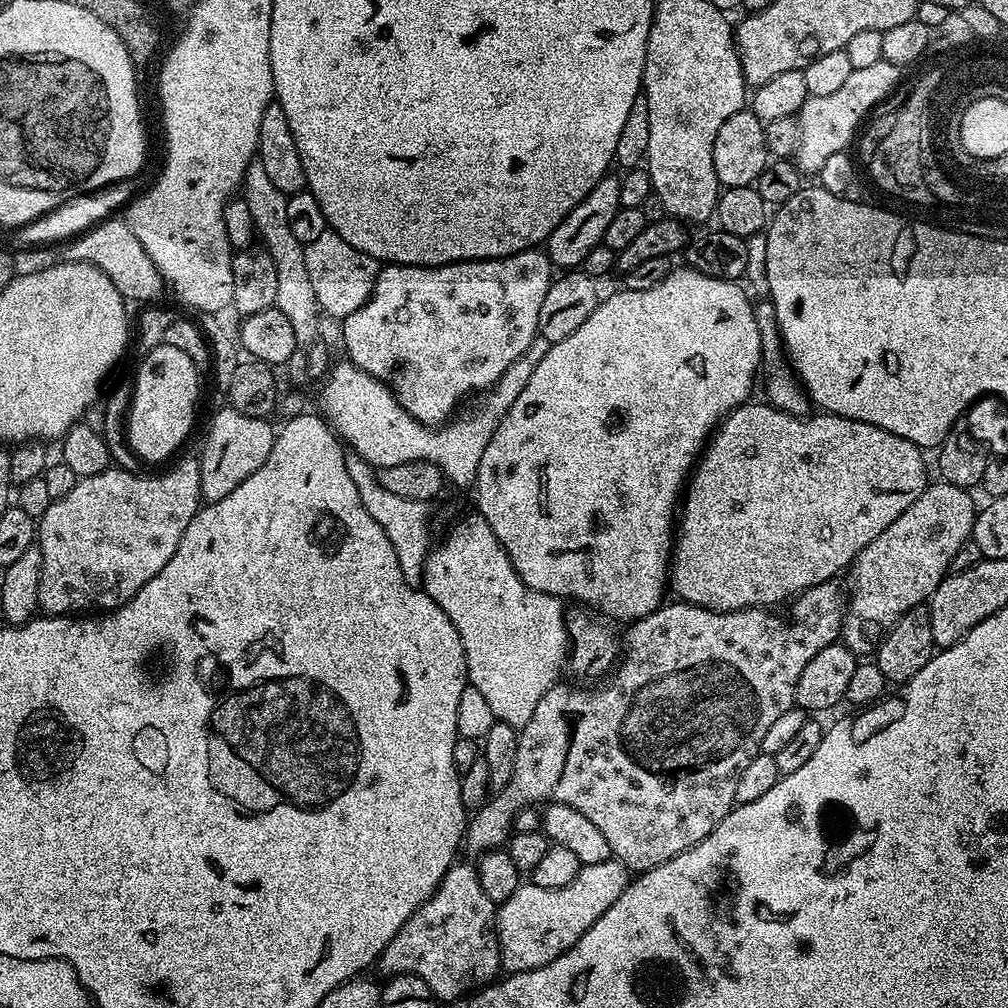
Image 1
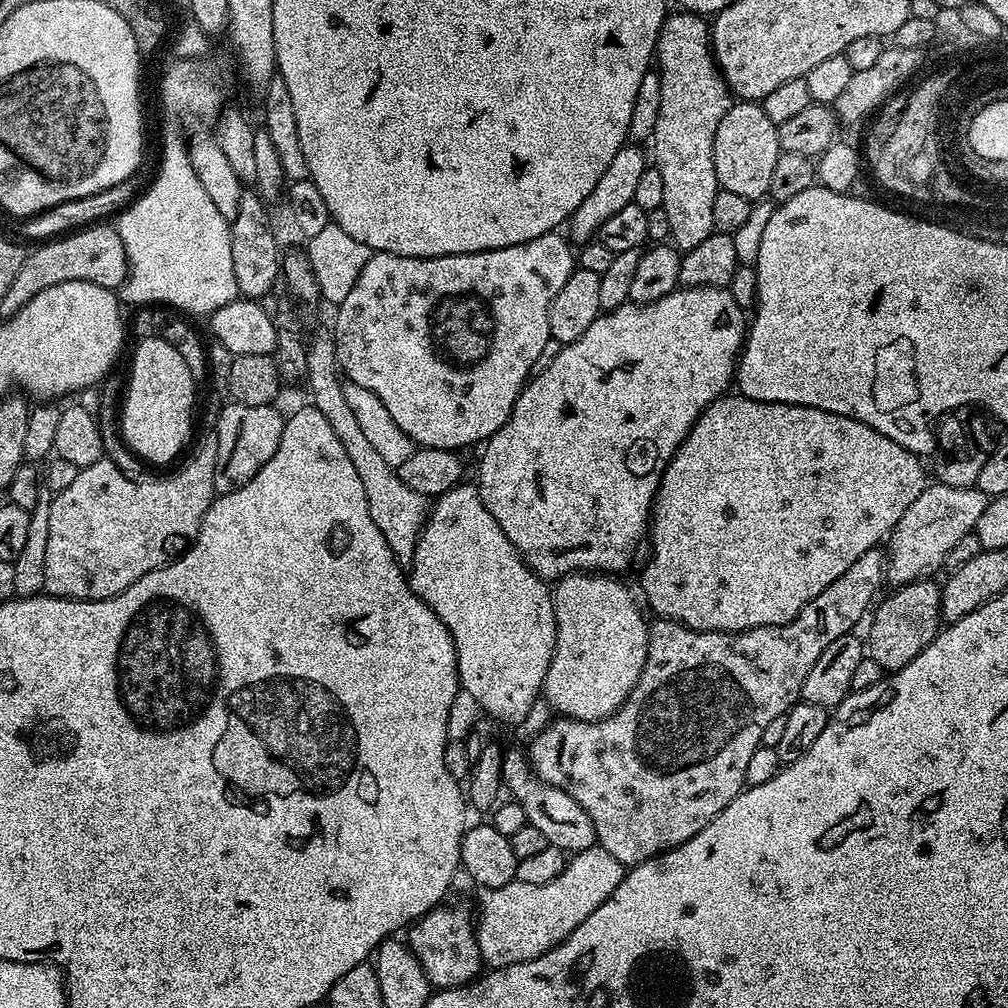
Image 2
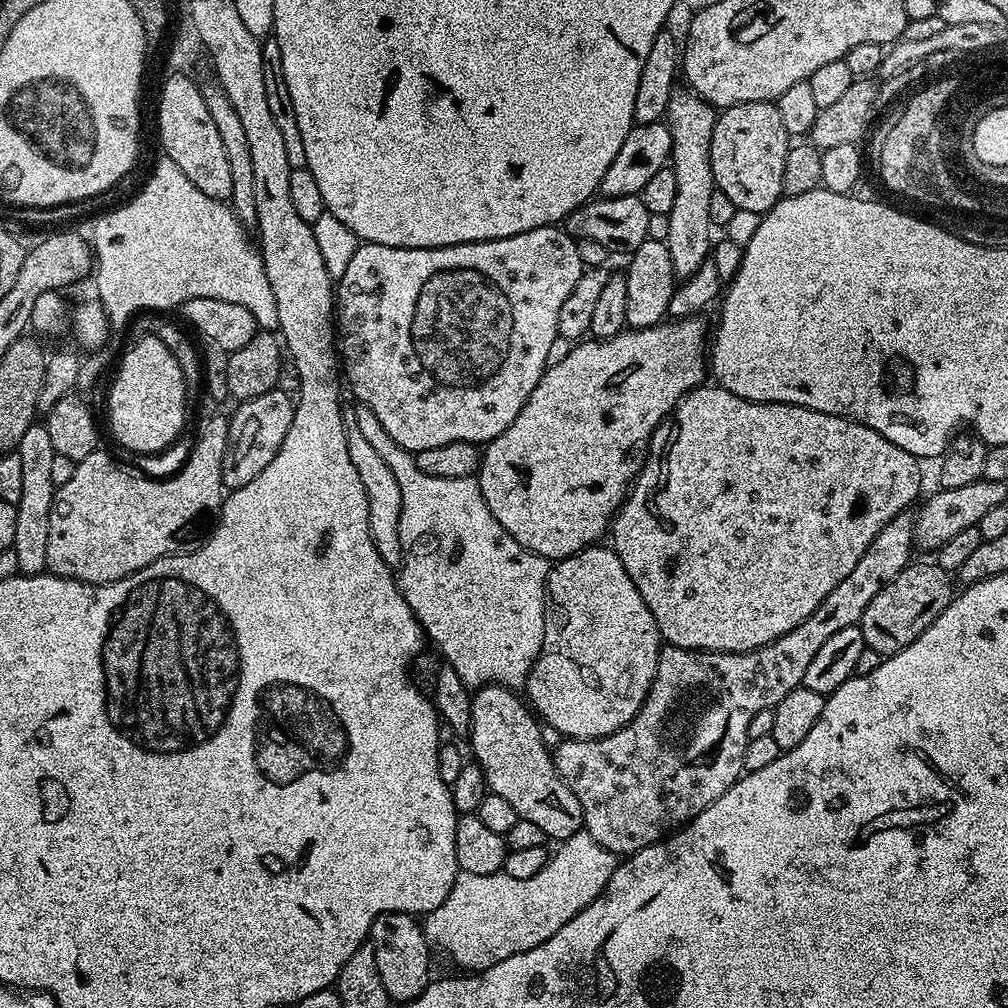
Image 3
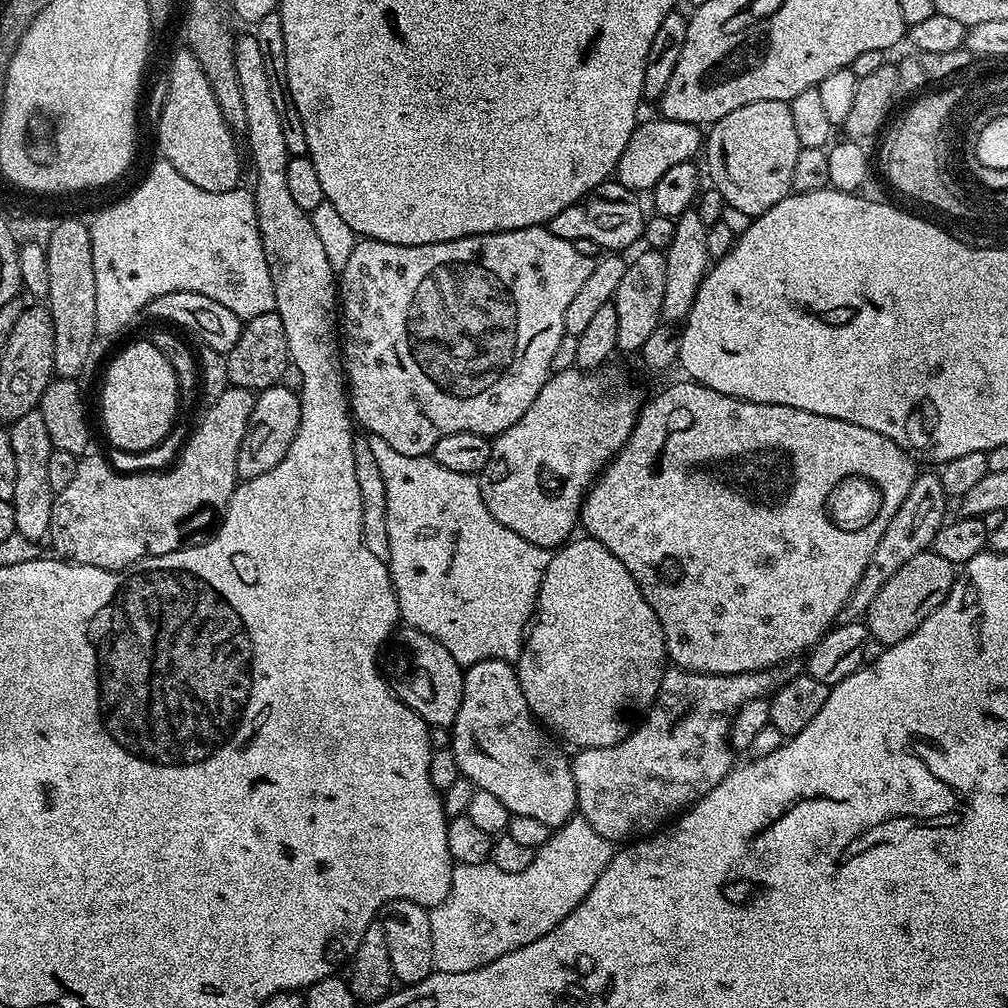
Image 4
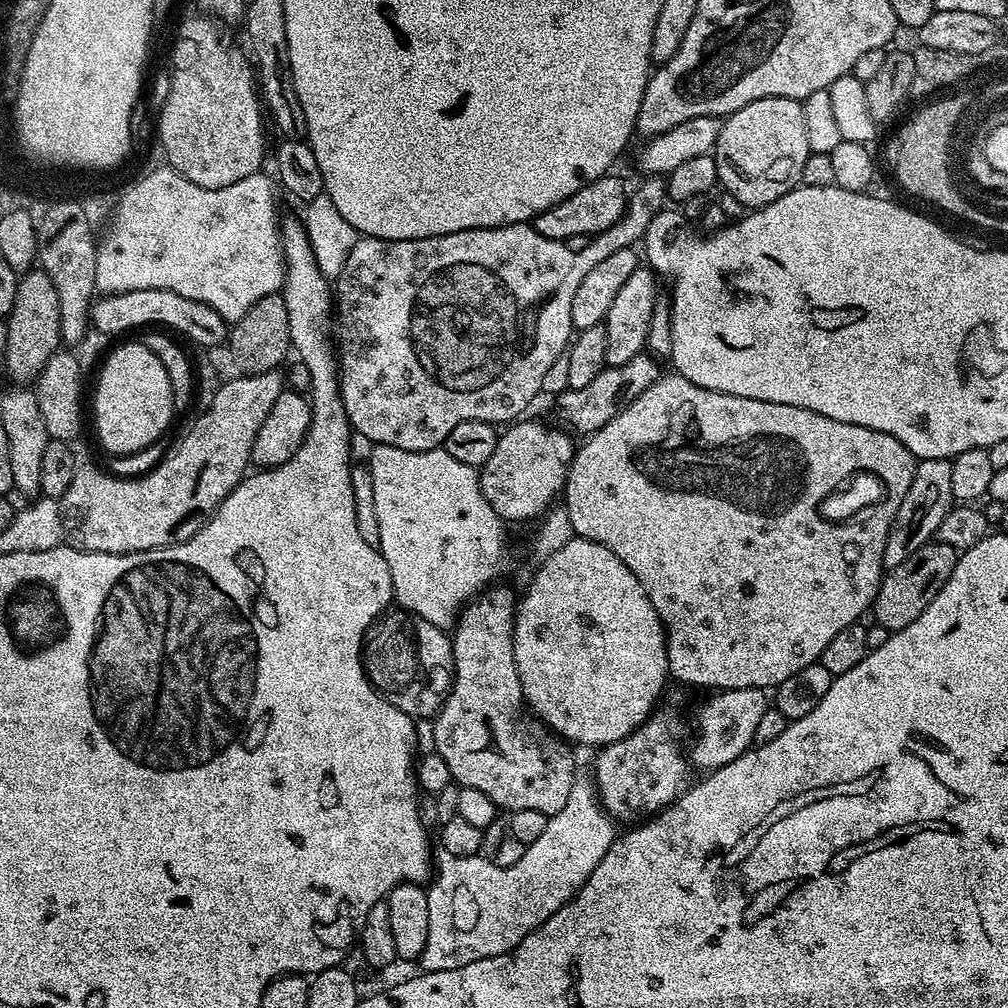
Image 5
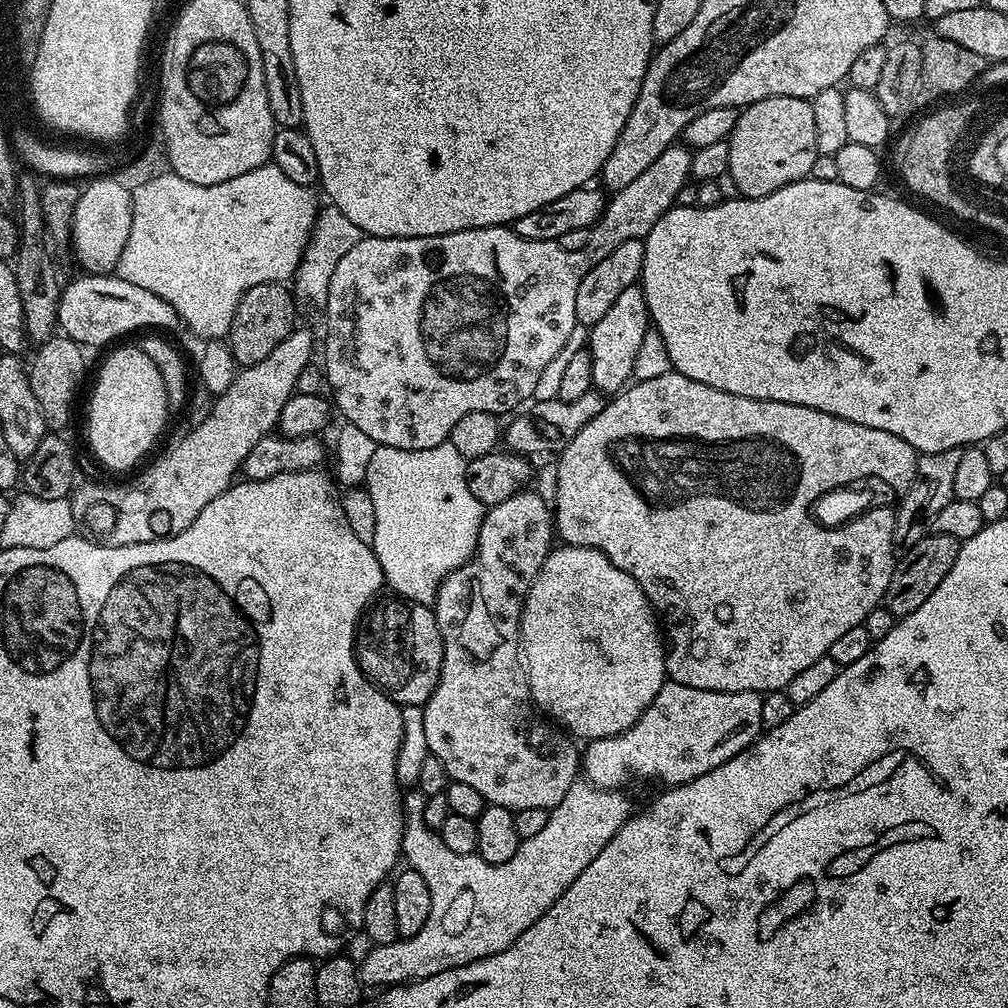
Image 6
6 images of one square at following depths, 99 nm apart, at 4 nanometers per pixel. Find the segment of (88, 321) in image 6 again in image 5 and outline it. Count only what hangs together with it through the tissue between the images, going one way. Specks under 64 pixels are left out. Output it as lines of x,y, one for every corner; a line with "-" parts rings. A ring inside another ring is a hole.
130,290
101,295
90,309
90,324
95,331
97,328
108,336
132,332
135,328
144,330
149,326
159,326
164,330
177,328
185,341
193,340
204,348
216,348
230,336
229,325
216,310
202,302
182,298
182,294
174,294
170,290

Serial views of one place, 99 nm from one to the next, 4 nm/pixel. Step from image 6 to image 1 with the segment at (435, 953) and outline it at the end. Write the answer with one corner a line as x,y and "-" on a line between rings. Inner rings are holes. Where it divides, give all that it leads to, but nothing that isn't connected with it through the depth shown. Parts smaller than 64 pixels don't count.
613,858
606,862
583,865
574,882
558,890
546,890
530,882
521,883
520,888
514,890
514,894
510,894
504,904
499,905
496,913
496,937
500,940
500,963
503,971
508,974
525,972
554,962
554,958
570,950
570,946
574,946
574,942
578,942
578,938
582,938
582,934
586,934
586,930
590,930
590,926
594,926
594,922
598,922
598,918
602,918
602,914
606,914
606,910
610,910
614,902
618,902
618,894
626,890
629,882
630,870
623,862

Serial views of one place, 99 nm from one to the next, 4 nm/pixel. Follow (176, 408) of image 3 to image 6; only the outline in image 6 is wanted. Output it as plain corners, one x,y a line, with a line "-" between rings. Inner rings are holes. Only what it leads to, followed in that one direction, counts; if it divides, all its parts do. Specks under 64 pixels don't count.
124,346
113,347
113,352
105,358
104,365
96,376
96,385
92,388
92,401
88,404
88,444
92,447
93,454
106,467
113,468
116,472
134,467
155,446
156,439
164,432
164,423
170,419
166,386
162,386
162,374
158,374
154,362
146,358
139,346
120,347

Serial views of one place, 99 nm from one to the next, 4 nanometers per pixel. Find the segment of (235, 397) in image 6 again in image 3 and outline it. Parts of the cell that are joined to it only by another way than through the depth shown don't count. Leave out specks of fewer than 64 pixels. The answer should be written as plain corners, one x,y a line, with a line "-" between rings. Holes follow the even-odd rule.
227,415
212,416
209,420
202,421
196,428
196,445
193,446
188,461
181,466
180,473
177,476
170,477
169,480
151,480
148,476
139,476
136,472
127,472
110,453
104,452
104,450
97,450
94,454
86,454
86,458
76,461
76,469
70,478
70,482
66,482
66,486
58,488
55,498
52,500
50,535
46,538
47,571
54,576
63,576
66,580
81,580
87,584
109,584
110,582
118,582
162,558
184,554
197,547
205,533
215,525
220,515
220,508
224,504
226,489
222,482
222,458
226,454
226,446
228,445
228,421
229,417

